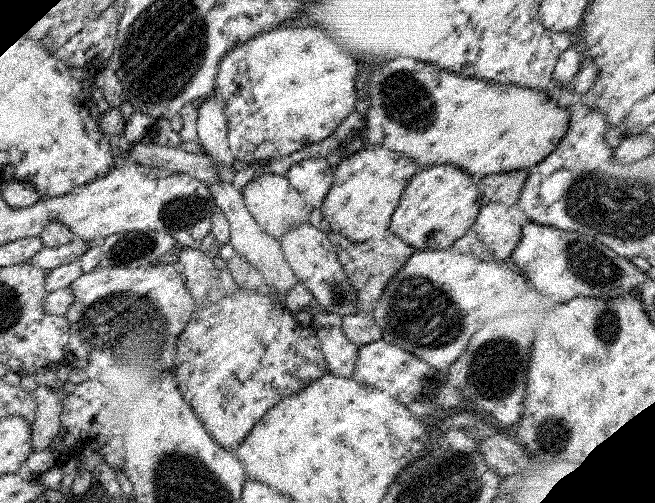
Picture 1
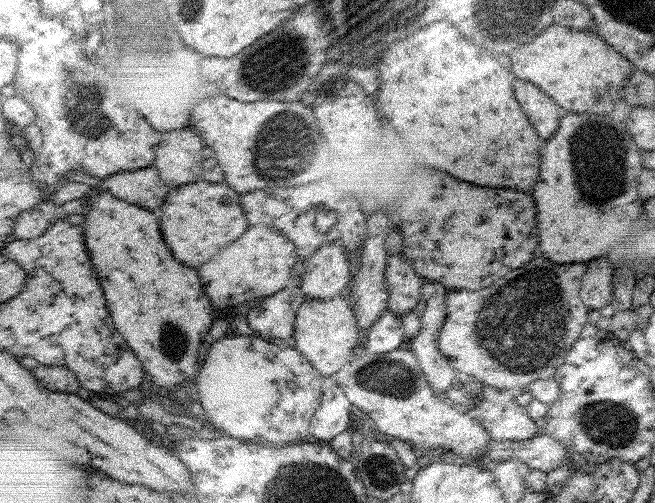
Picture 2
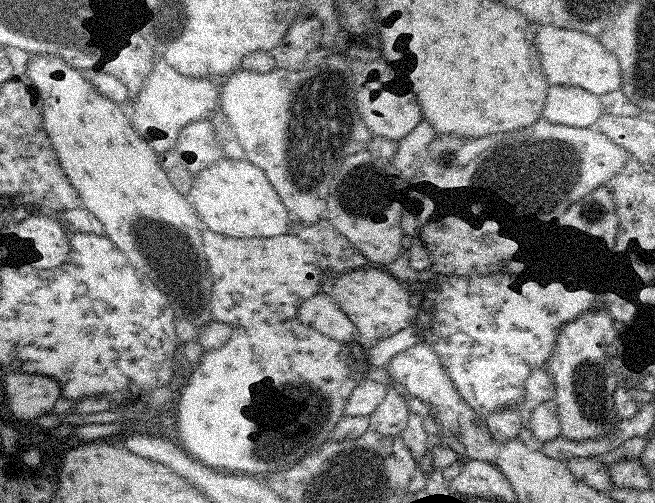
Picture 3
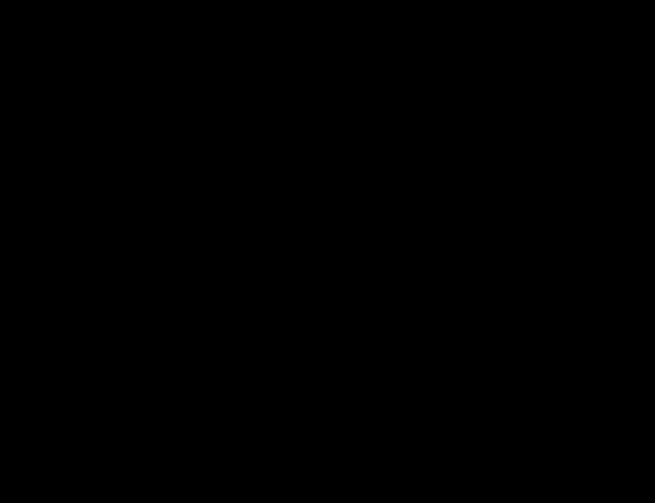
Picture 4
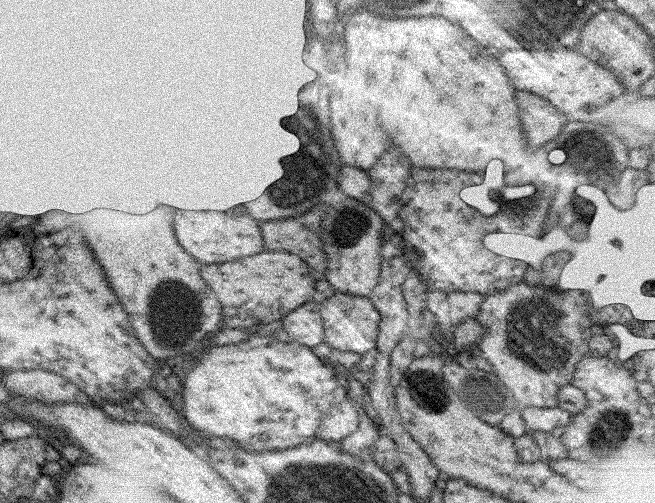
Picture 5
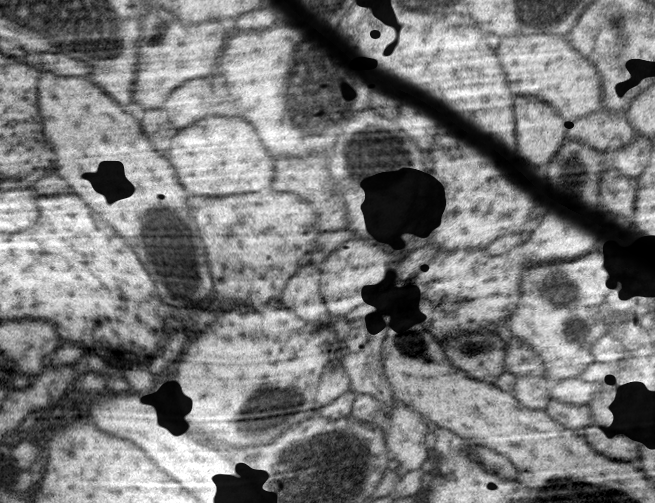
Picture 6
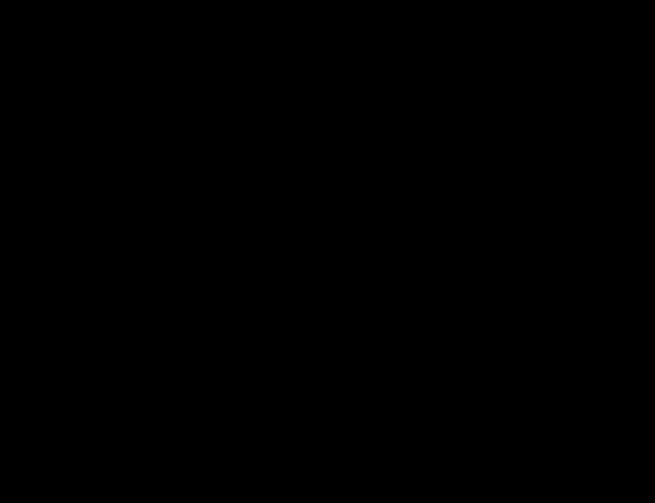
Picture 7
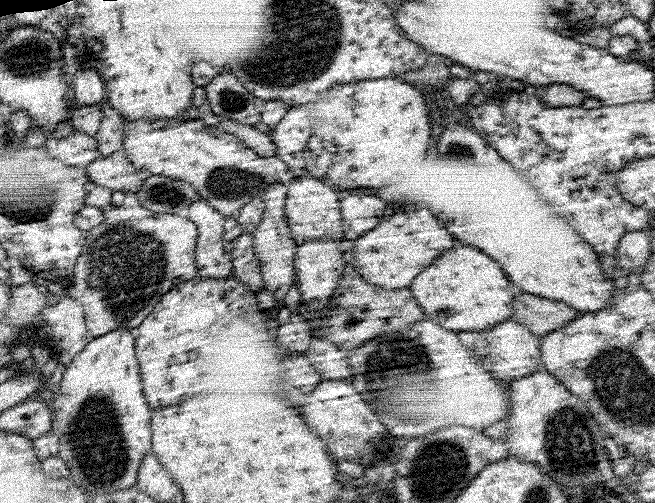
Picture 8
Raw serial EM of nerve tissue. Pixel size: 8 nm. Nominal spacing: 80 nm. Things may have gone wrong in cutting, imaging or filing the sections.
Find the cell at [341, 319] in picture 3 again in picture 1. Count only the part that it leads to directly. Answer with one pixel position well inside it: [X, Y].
[311, 179]

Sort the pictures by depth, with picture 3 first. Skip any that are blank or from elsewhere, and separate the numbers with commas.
3, 6, 5, 1, 8, 2

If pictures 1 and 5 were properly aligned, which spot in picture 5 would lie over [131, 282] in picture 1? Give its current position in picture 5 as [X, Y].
[504, 365]

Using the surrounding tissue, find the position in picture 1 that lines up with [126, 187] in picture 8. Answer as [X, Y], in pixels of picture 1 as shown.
[89, 257]

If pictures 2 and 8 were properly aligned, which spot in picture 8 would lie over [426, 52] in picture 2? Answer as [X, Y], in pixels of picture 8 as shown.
[278, 501]

